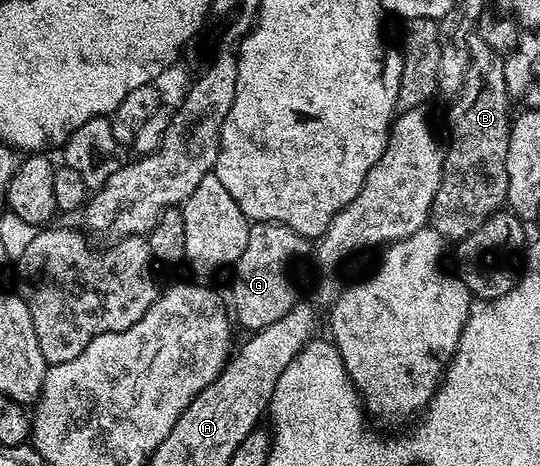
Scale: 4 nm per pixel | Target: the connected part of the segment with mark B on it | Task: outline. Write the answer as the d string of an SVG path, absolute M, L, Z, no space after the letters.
M479 38L470 41L470 65L462 93L450 108L450 144L445 145L440 190L432 198L429 227L441 234L443 241L457 242L472 230L480 230L493 212L506 204L508 190L508 142L512 97L504 86L504 59Z

